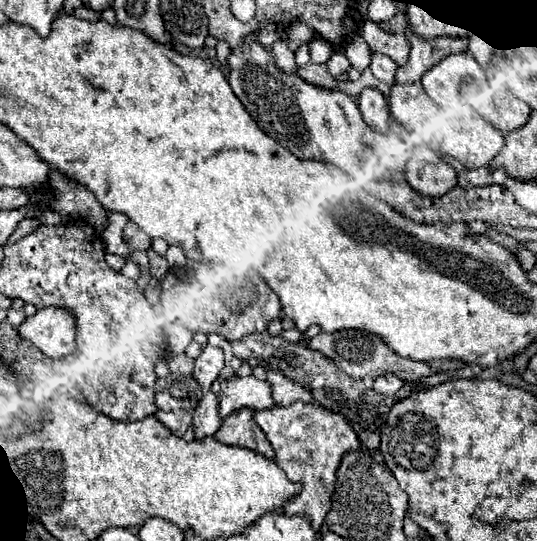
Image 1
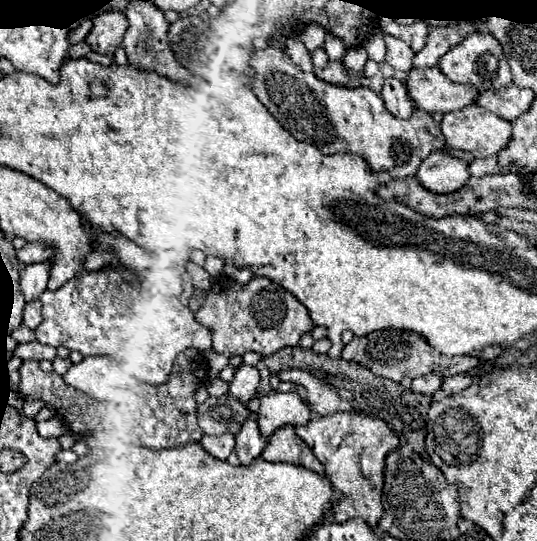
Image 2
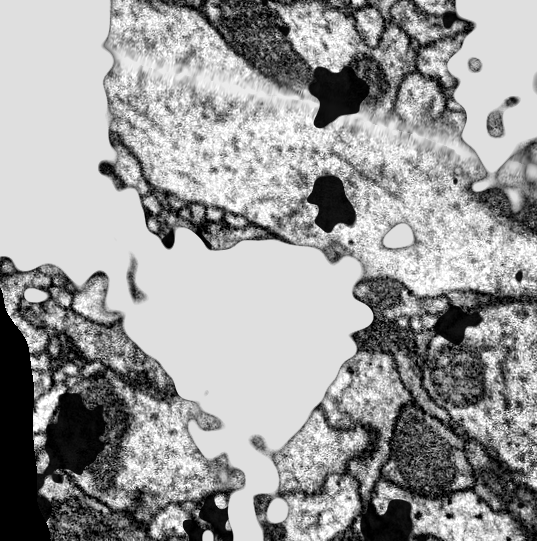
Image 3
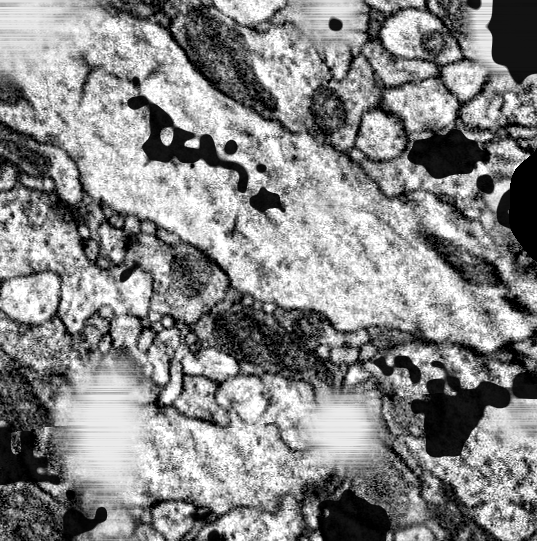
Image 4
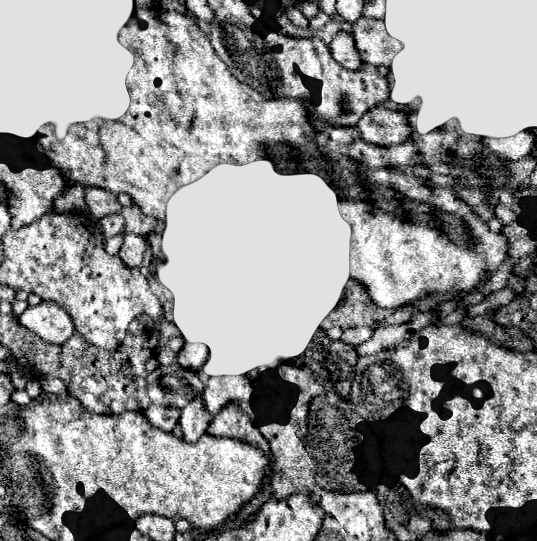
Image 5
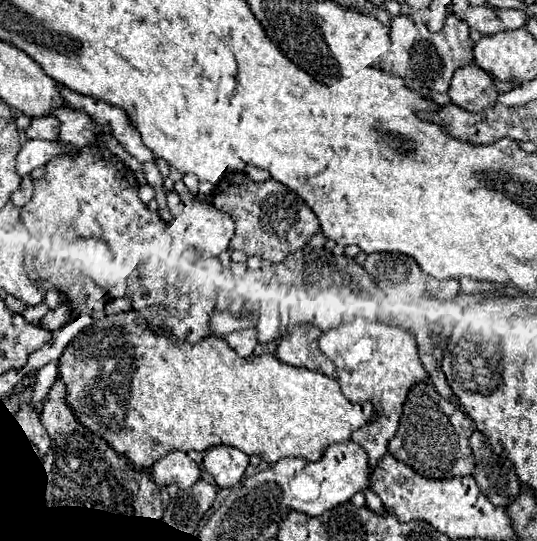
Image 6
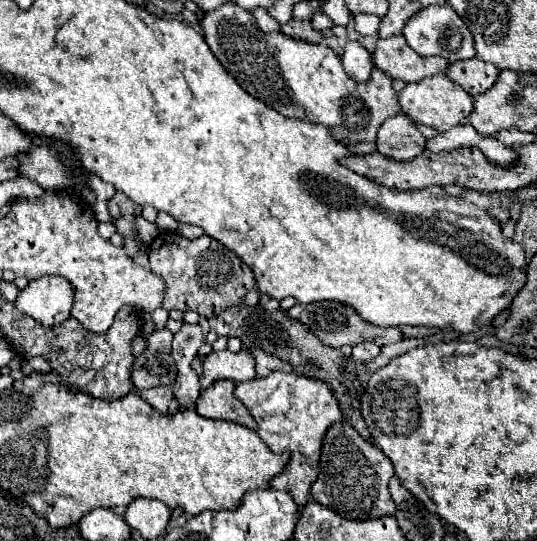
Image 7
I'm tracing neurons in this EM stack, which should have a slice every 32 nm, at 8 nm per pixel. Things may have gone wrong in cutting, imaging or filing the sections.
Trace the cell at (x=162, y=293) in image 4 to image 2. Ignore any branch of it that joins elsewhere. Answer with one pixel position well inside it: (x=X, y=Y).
(x=244, y=318)

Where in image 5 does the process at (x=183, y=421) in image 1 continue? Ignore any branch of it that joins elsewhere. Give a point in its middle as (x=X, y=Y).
(x=164, y=418)

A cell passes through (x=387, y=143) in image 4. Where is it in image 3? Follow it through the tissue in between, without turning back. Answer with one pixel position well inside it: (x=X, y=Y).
(x=419, y=100)

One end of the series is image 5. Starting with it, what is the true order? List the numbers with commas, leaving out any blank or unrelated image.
5, 2, 1, 7, 6, 3, 4

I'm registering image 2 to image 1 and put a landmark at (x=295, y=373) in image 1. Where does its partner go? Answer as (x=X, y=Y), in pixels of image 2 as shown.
(x=333, y=382)

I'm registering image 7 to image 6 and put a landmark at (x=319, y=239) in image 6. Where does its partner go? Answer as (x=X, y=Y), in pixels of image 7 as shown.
(x=255, y=294)

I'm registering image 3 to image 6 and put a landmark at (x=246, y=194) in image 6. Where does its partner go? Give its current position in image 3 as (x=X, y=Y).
(x=228, y=241)

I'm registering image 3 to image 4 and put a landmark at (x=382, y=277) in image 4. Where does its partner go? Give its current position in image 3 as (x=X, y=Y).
(x=453, y=242)

